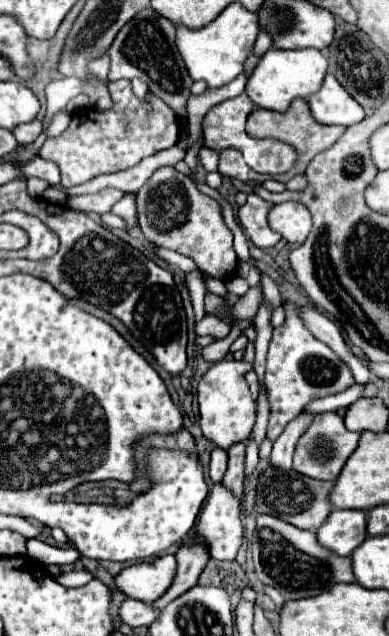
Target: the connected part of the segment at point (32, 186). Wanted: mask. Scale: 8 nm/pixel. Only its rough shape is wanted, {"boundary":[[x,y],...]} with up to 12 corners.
{"boundary":[[29,178],[27,190],[32,197],[40,196],[49,186],[46,181]]}

